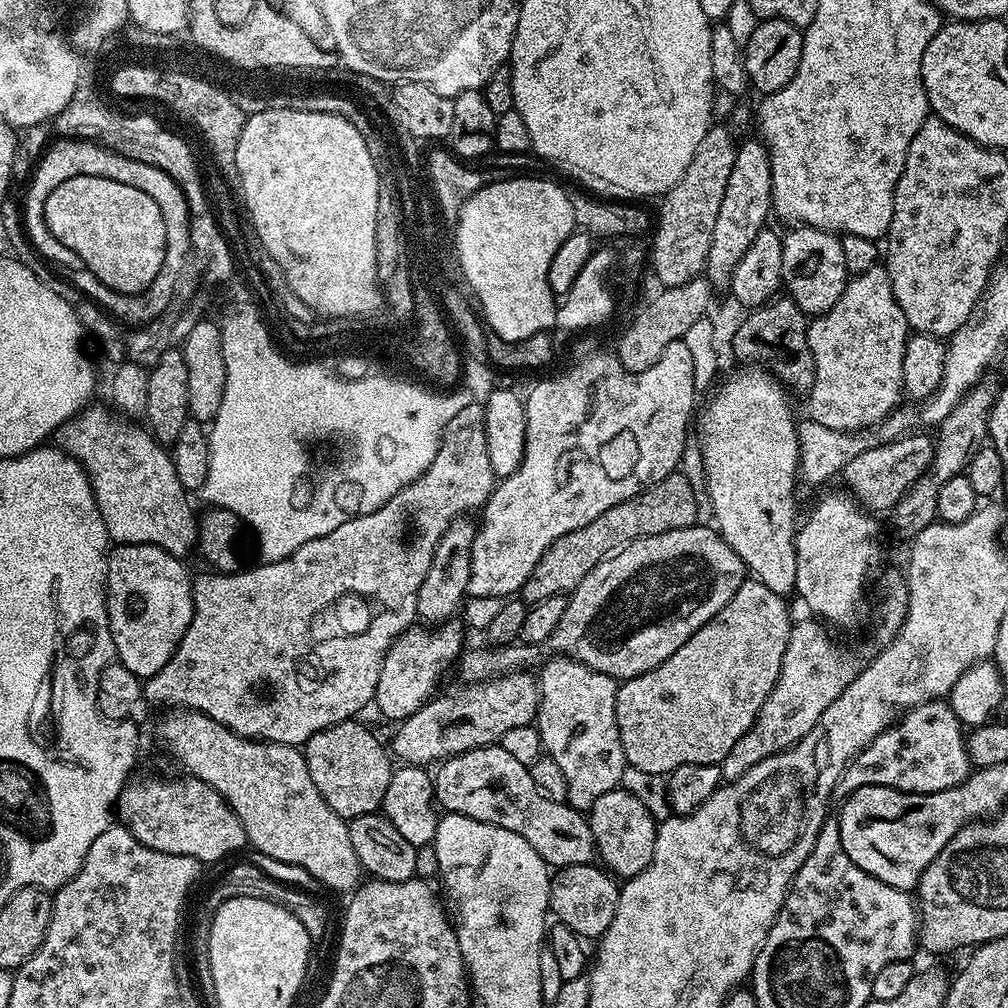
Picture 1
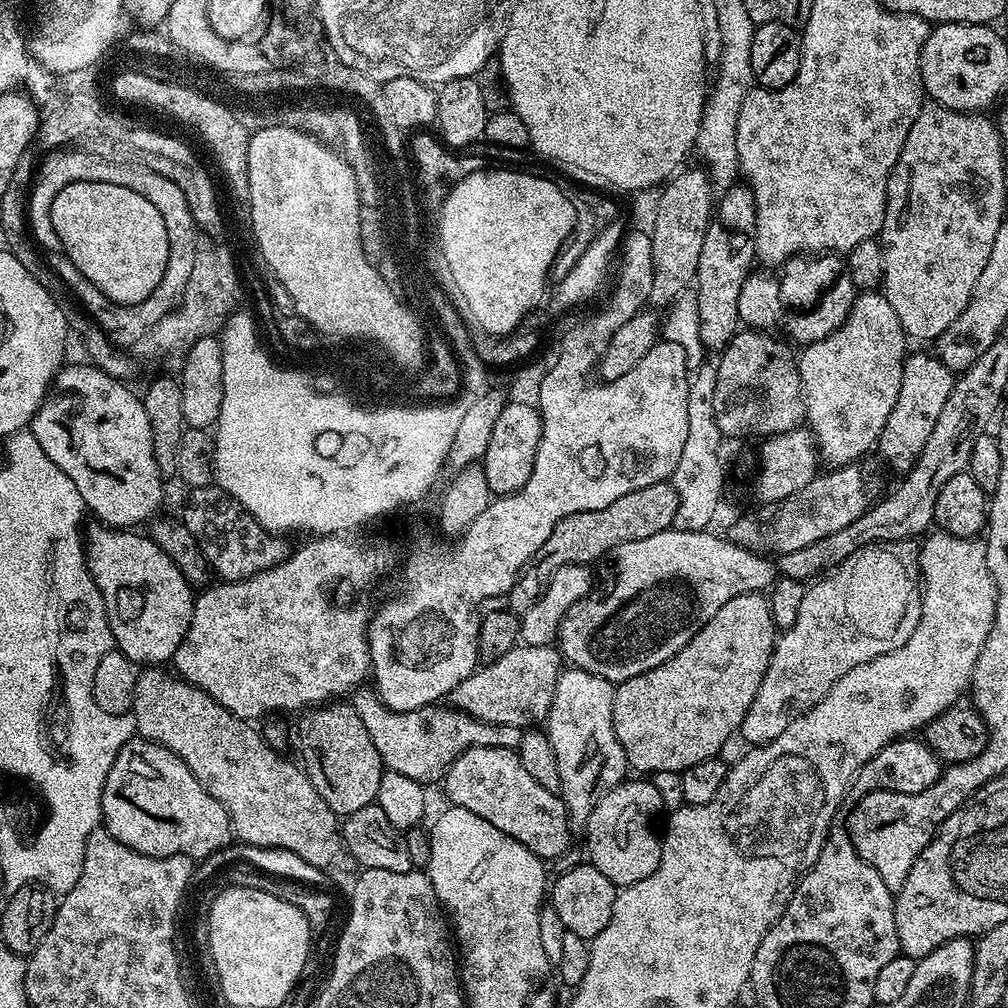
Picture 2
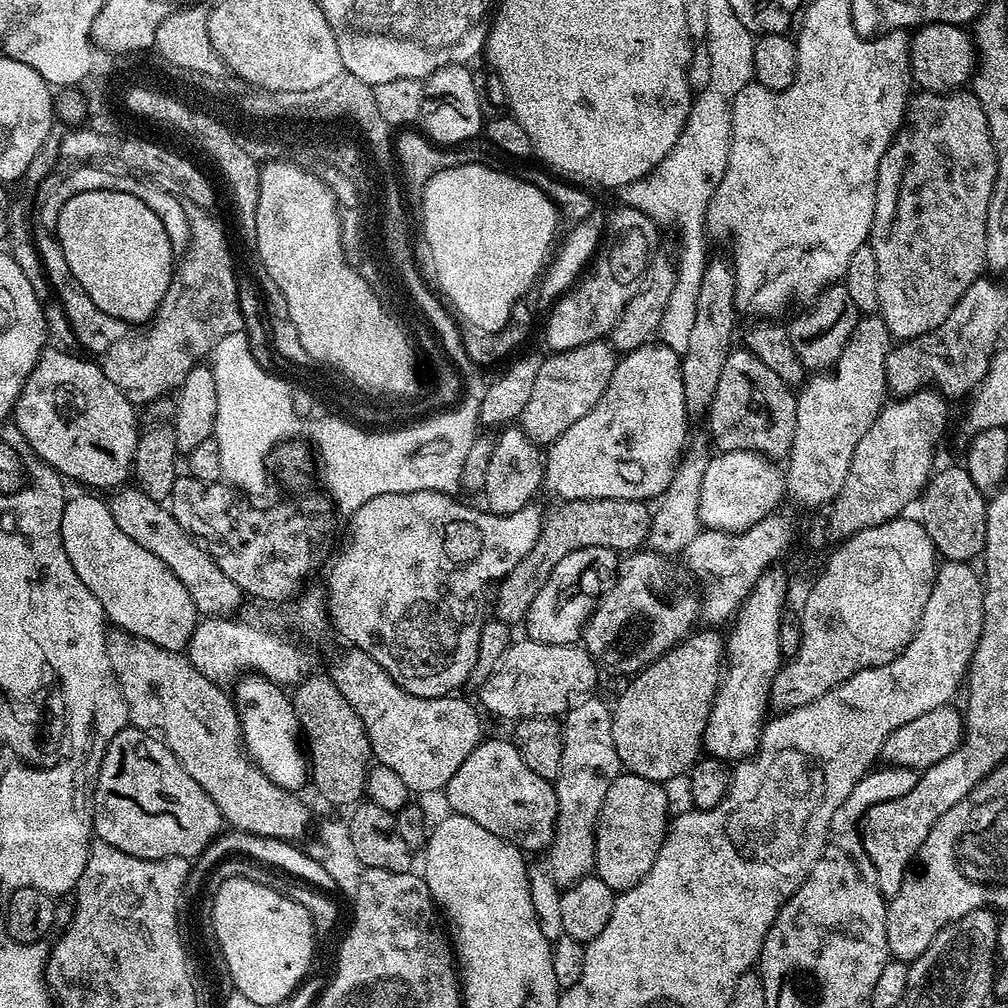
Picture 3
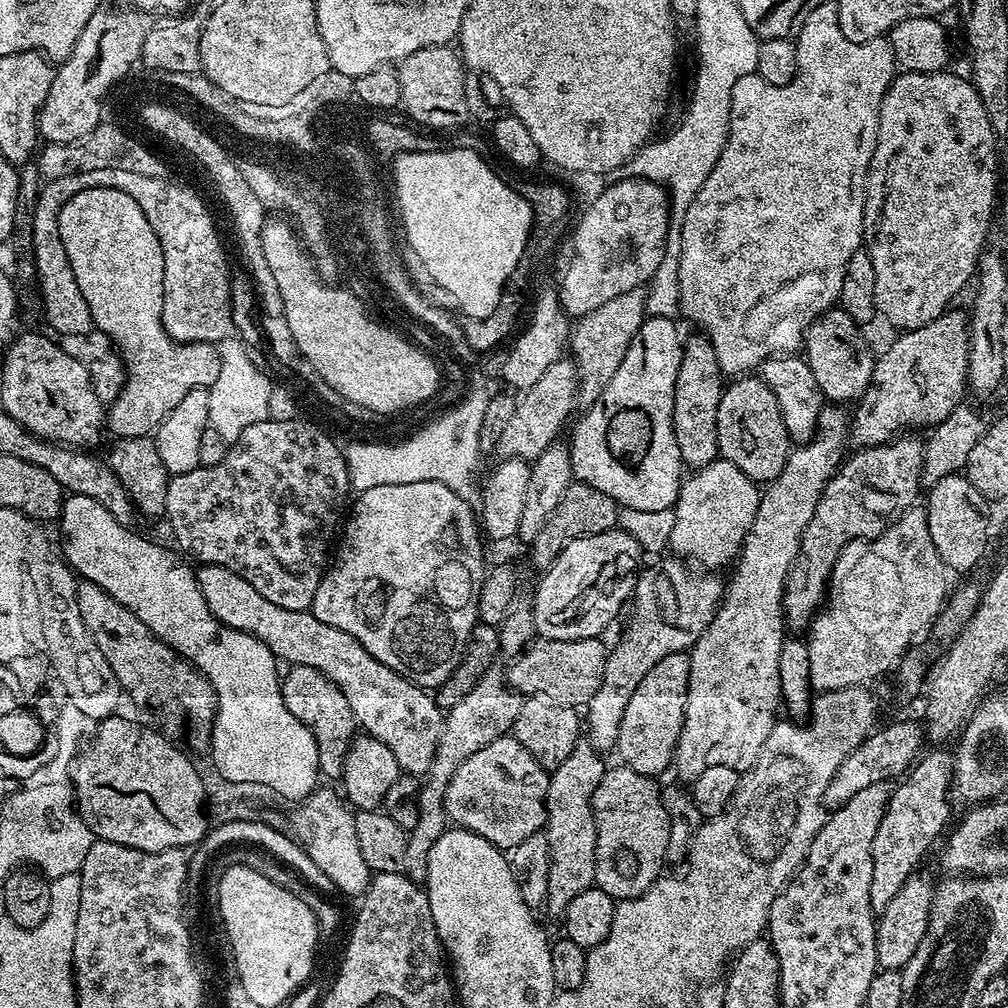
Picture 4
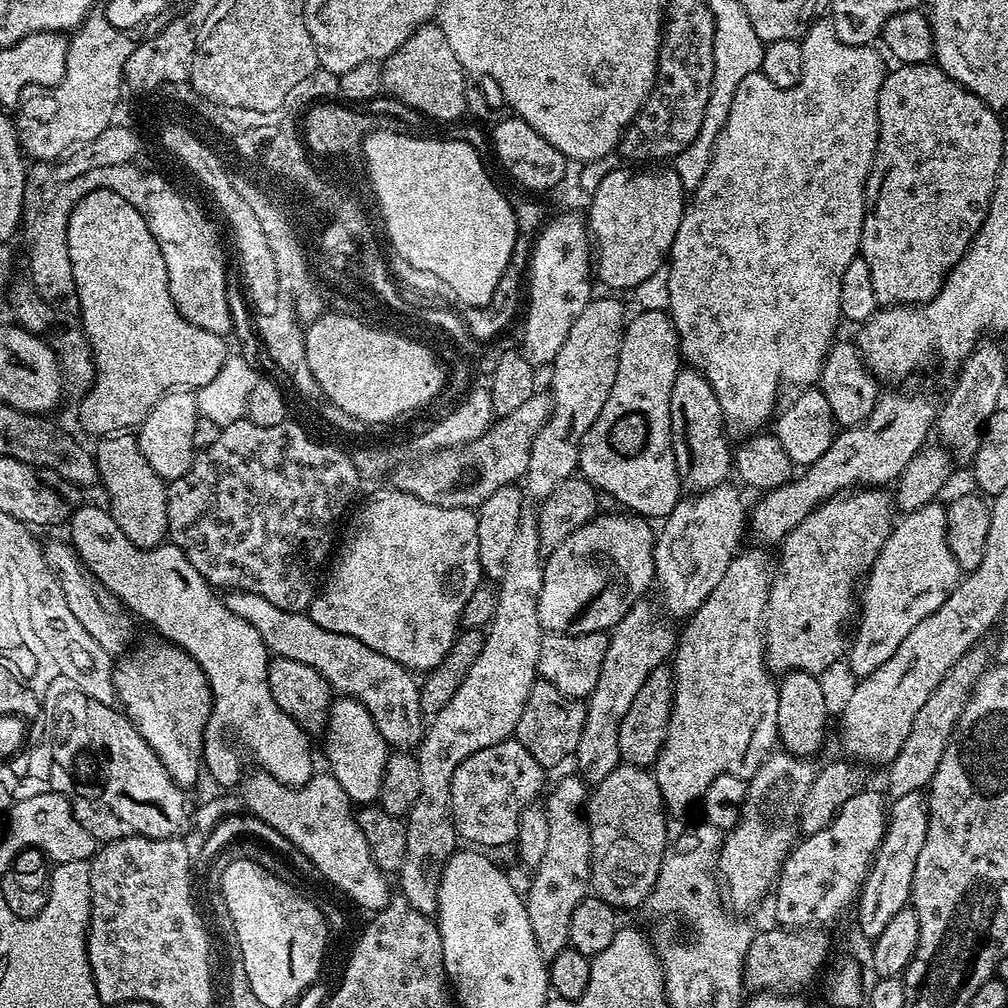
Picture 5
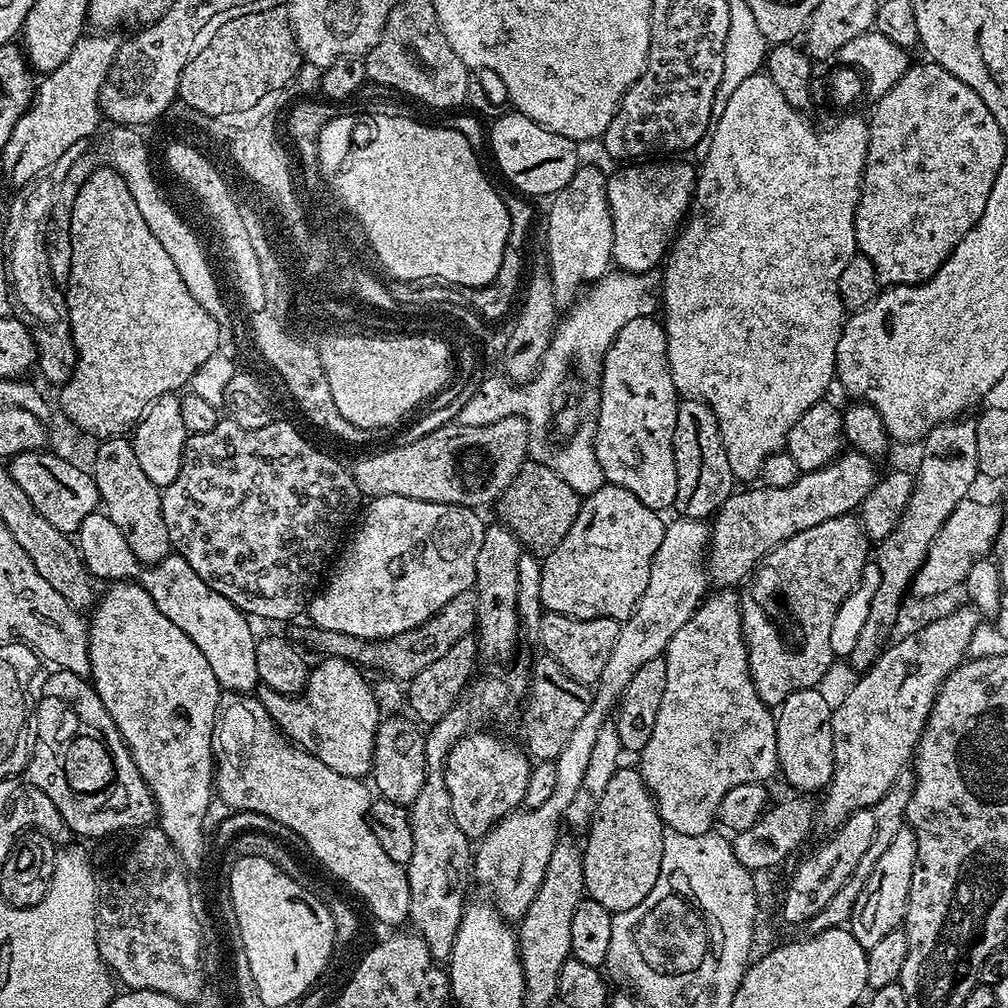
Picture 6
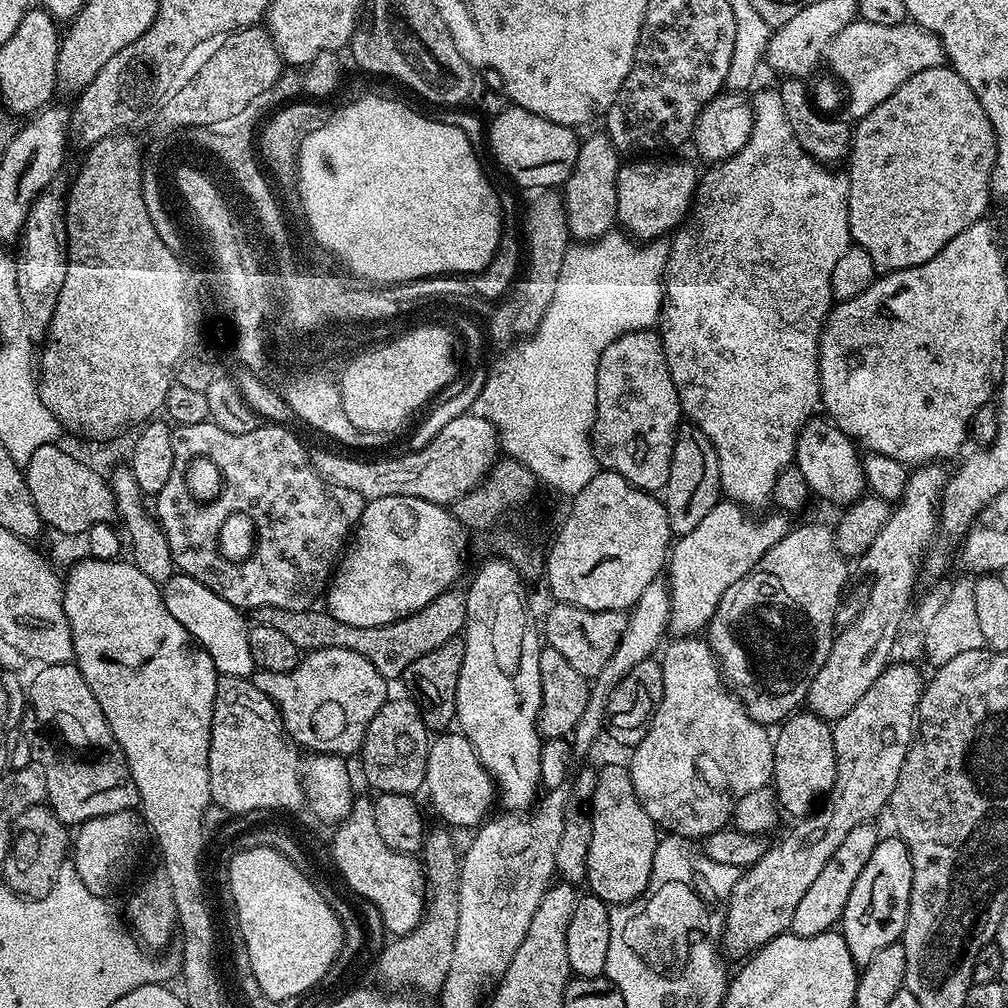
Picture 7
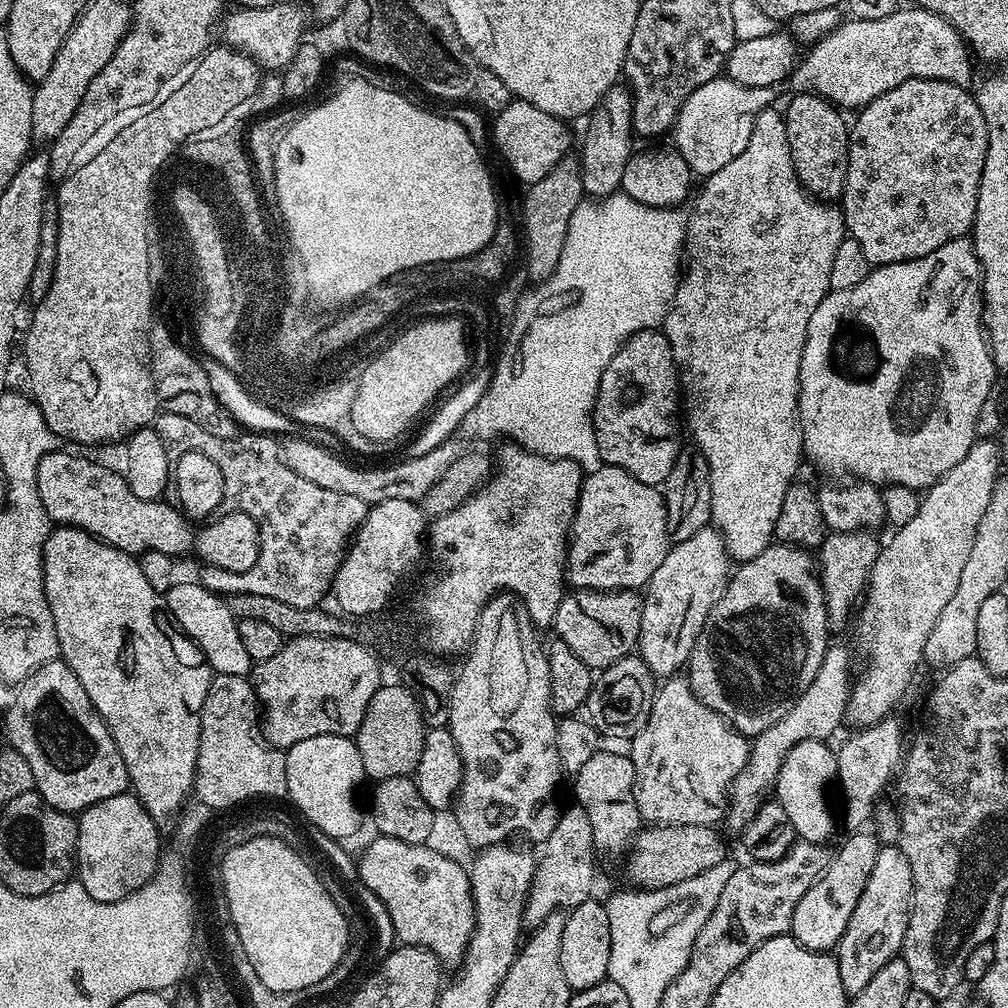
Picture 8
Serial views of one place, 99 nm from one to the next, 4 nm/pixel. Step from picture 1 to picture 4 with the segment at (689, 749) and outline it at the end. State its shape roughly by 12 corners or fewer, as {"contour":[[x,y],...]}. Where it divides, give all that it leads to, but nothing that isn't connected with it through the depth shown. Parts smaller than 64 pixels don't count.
{"contour":[[688,652],[638,682],[615,755],[643,776],[669,771],[686,714]]}

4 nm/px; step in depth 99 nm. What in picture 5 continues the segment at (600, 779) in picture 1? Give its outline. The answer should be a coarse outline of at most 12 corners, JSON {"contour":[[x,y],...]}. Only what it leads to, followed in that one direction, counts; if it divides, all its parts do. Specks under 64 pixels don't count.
{"contour":[[564,776],[543,801],[550,839],[524,905],[545,958],[569,947],[590,894],[586,784]]}

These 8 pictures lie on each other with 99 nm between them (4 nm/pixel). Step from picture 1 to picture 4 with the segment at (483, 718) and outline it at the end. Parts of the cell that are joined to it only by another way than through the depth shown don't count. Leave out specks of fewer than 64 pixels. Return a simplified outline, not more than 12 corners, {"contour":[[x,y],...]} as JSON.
{"contour":[[536,638],[506,683],[524,698],[579,709],[609,649],[600,638]]}

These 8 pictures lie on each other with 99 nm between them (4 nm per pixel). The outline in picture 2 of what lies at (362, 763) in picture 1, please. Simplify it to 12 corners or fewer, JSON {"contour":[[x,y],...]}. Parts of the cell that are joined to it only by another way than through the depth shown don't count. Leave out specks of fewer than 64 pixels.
{"contour":[[351,703],[309,708],[299,759],[340,818],[386,769]]}

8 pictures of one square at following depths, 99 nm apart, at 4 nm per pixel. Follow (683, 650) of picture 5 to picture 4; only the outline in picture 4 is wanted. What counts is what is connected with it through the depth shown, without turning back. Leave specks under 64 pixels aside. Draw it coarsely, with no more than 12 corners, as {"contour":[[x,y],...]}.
{"contour":[[850,416],[763,489],[690,650],[681,781],[755,766],[782,704],[784,587]]}

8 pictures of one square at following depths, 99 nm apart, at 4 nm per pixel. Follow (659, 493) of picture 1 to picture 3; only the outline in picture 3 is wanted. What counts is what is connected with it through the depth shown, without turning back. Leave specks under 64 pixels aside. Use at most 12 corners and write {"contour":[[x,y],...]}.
{"contour":[[565,500],[495,585],[495,619],[523,625],[574,550],[645,547],[643,500]]}

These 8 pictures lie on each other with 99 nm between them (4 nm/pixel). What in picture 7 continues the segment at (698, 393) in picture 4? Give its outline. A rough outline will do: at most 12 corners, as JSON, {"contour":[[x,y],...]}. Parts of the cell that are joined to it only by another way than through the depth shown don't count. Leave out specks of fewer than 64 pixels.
{"contour":[[688,422],[677,431],[664,509],[677,537],[722,498],[718,454]]}

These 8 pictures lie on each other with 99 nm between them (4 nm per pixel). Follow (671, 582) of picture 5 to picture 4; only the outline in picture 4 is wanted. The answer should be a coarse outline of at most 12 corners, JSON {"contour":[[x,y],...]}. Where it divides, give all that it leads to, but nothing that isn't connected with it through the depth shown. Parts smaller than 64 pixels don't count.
{"contour":[[717,458],[681,483],[669,545],[701,569],[737,559],[757,481]]}

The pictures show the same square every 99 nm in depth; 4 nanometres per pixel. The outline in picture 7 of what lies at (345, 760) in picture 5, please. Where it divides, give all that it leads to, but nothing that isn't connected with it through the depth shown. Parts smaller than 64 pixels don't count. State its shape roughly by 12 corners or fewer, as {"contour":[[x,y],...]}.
{"contour":[[314,650],[257,671],[284,731],[352,758],[390,699],[354,650]]}

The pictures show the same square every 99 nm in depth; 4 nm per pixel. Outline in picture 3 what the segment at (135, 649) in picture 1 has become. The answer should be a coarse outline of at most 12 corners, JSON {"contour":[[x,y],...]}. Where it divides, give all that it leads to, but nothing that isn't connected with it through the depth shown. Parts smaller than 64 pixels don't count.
{"contour":[[69,495],[62,544],[109,625],[171,652],[198,613],[166,562]]}

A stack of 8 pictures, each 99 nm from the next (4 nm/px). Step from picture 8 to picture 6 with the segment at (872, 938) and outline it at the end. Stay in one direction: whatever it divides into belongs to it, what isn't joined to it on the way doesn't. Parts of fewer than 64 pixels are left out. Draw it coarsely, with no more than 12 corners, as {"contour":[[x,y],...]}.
{"contour":[[905,826],[890,841],[854,910],[866,949],[903,925],[918,842]]}

